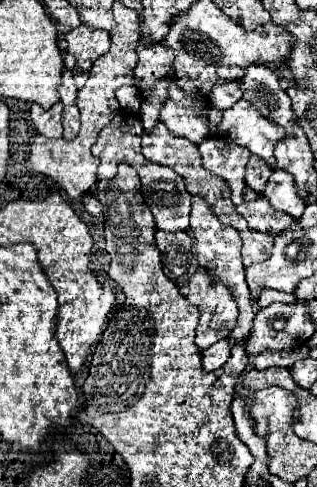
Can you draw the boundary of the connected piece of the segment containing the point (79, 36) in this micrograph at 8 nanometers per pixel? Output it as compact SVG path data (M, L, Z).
M77 26L65 36L65 42L67 42L67 52L77 58L73 76L79 90L87 82L93 62L105 52L109 52L109 34L103 30L89 30L89 28Z

